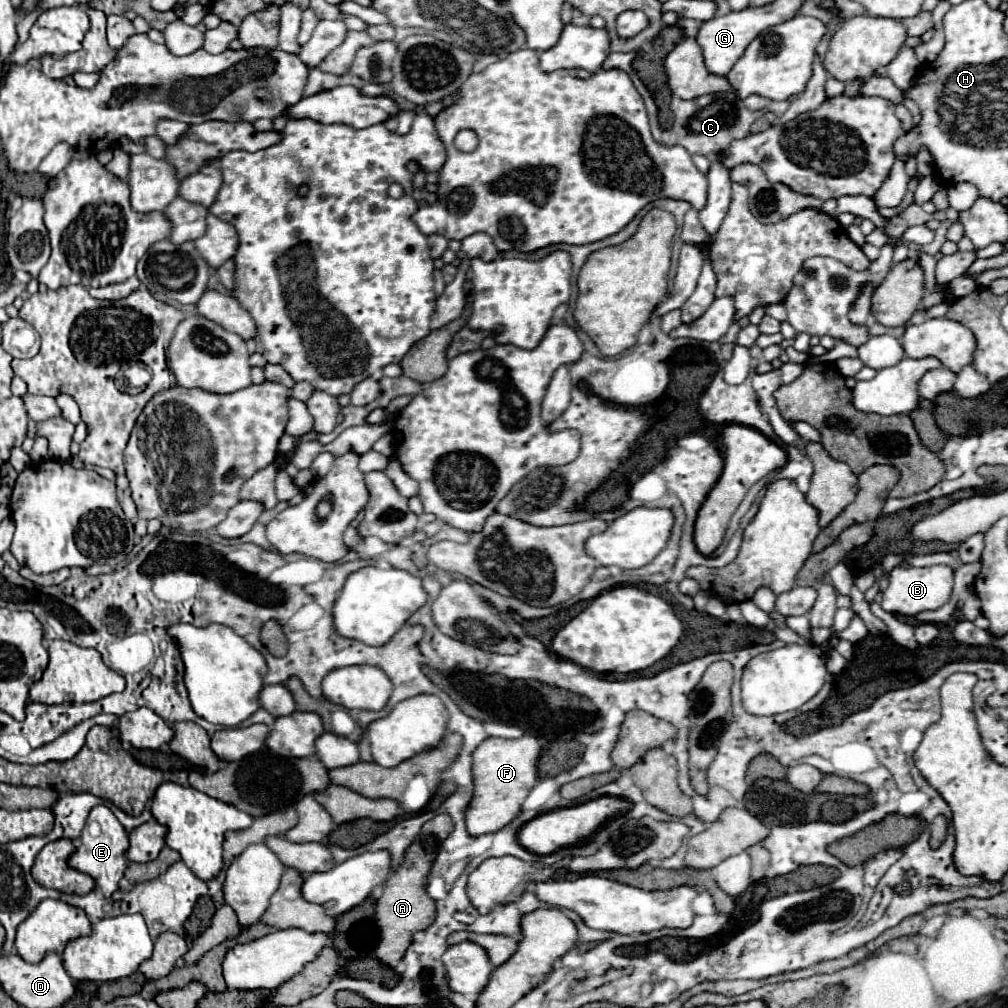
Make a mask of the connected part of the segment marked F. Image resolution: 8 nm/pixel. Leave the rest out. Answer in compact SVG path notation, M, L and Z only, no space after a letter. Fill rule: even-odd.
M523 735L519 739L489 737L477 747L477 751L473 751L473 799L465 811L469 835L477 837L495 833L517 817L525 797L537 783L539 751L541 745L533 735Z

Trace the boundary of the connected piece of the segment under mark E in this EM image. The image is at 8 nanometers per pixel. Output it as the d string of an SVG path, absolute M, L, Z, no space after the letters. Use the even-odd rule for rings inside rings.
M97 805L89 813L85 827L81 831L81 845L75 849L75 853L69 857L69 865L81 873L87 873L99 883L99 889L105 897L111 897L119 889L119 881L123 879L123 873L127 869L127 857L125 851L129 849L129 837L123 829L123 825L117 821L117 817L111 813L109 807Z

